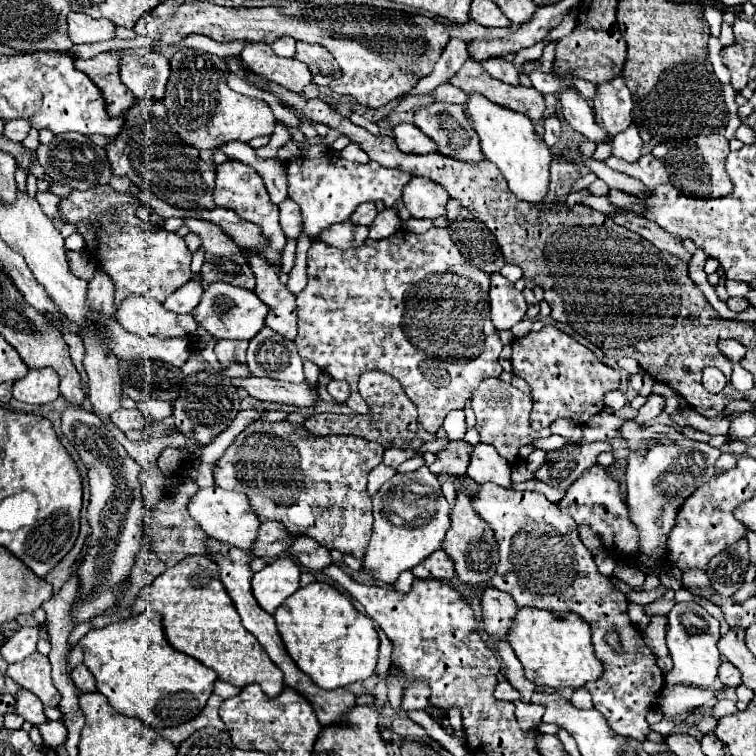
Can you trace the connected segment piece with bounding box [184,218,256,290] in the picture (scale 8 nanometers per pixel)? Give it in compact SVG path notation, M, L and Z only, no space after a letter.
M186 218L184 224L202 240L202 284L228 282L246 290L254 290L256 282L246 256L236 244L232 244L232 240L228 240L228 236L224 236L224 232L220 232L220 228L216 228L216 224L196 218Z

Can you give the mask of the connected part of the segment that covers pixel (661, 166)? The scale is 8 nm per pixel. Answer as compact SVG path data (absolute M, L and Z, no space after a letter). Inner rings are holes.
M650 152L642 154L634 164L624 162L620 158L610 156L608 160L604 160L612 170L618 170L622 174L628 174L632 178L642 180L646 186L658 186L658 184L666 184L668 182L668 172L666 172L666 160L664 158L656 158Z

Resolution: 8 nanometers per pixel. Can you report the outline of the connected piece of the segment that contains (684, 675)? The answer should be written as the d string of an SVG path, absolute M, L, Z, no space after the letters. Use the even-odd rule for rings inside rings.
M696 602L674 604L674 608L668 614L666 632L666 644L670 650L670 658L674 660L674 668L666 674L666 684L686 684L698 688L710 688L714 684L720 666L720 652L716 648L716 642L720 638L718 628L720 622Z

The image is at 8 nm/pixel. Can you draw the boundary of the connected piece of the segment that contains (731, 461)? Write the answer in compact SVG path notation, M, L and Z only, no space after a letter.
M722 454L716 462L715 475L722 473L726 470L734 468L736 466L737 459L731 454Z

